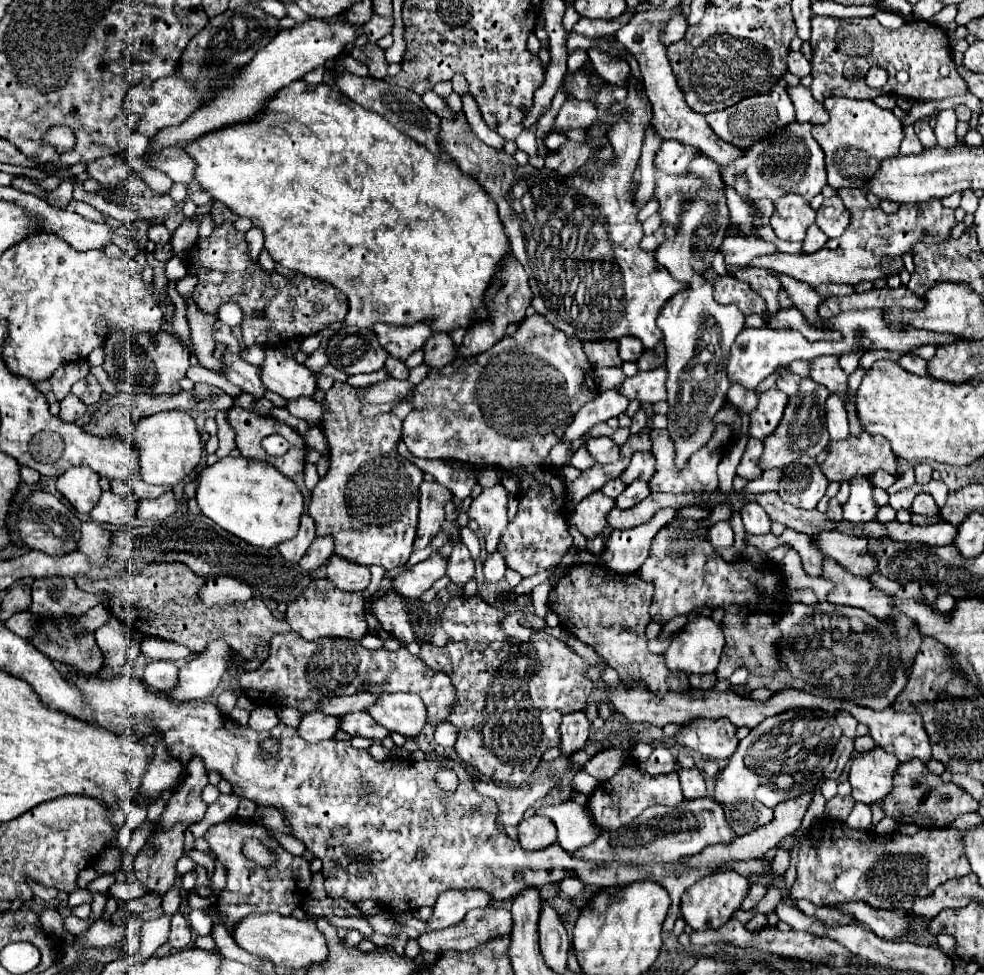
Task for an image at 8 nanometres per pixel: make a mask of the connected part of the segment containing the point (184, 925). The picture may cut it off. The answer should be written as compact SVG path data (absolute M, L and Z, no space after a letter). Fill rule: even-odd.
M176 910L174 916L170 918L170 924L172 924L172 928L170 928L168 944L178 950L183 946L188 946L192 942L192 930L186 920L186 914L182 910Z

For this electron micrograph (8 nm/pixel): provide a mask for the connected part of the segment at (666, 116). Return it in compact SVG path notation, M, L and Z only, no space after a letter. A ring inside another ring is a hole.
M674 8L672 12L662 12L662 14L648 14L648 12L640 12L636 16L630 18L630 22L626 26L622 26L616 32L616 40L628 48L630 54L634 54L634 58L640 62L640 72L642 72L642 80L644 80L644 88L646 94L652 102L654 108L654 132L662 138L662 140L678 140L682 144L690 144L696 146L698 150L702 150L702 154L706 154L708 158L712 158L718 164L730 164L734 162L734 158L742 156L740 148L734 148L732 144L726 144L724 140L718 140L718 136L712 132L712 128L708 128L706 120L702 114L694 112L686 100L682 90L676 84L676 76L670 68L670 62L666 58L666 48L660 42L660 34L664 28L664 22L672 16L682 12L682 8Z

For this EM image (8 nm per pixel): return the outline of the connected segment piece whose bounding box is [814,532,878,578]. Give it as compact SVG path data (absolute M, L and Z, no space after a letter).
M822 532L814 540L824 552L824 556L834 558L838 564L842 564L848 572L854 572L856 576L868 578L878 568L878 560L874 560L874 554L868 550L864 538L852 538L840 532Z

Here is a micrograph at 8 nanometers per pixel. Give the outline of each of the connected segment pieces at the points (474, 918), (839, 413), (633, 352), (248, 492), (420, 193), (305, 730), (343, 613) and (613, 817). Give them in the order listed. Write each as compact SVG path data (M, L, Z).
M488 906L484 910L470 910L466 920L456 926L420 934L418 944L422 950L434 954L442 954L446 950L472 950L498 936L510 934L510 928L510 910Z
M842 398L826 400L826 426L828 426L832 440L844 440L846 436L850 436L848 414L846 414Z
M624 336L624 338L626 340L618 342L620 344L620 358L624 362L636 362L642 356L644 346L642 346L642 342L638 338L632 338L632 336Z
M222 458L212 466L202 468L198 476L198 492L196 492L198 506L204 516L214 520L218 526L222 526L226 532L238 536L240 540L256 546L256 548L272 548L278 546L290 538L296 536L300 526L300 516L304 514L304 496L296 488L294 482L290 482L282 472L278 472L270 464L262 464L256 460L244 460L244 458Z
M296 80L296 82L292 82L288 88L280 90L280 92L266 104L266 110L258 116L258 120L252 120L252 122L248 122L248 124L226 126L226 128L222 128L222 130L214 130L214 132L210 132L210 134L206 134L206 136L202 136L202 138L198 138L198 140L194 140L194 142L190 142L190 144L186 144L184 150L196 160L196 166L198 166L198 168L196 168L196 182L198 182L212 198L224 202L234 214L246 216L246 218L250 218L250 220L254 222L256 228L262 228L262 232L264 232L264 248L270 252L270 256L274 258L274 262L280 262L282 266L286 266L288 270L294 270L294 272L298 272L298 274L316 278L316 280L320 280L320 282L328 282L328 284L332 284L334 288L338 288L342 294L346 294L348 306L350 306L348 316L346 316L346 322L344 322L346 326L372 328L372 326L378 324L378 322L386 322L386 324L392 324L392 326L412 326L412 324L416 324L416 322L424 322L424 320L432 318L432 332L434 332L434 334L440 334L440 332L442 332L442 334L450 334L450 332L456 330L456 328L470 328L474 322L486 320L486 318L488 318L488 308L486 308L486 304L484 304L484 292L486 292L486 288L490 286L490 280L494 278L494 274L498 272L502 260L504 260L506 256L512 256L508 236L506 236L504 226L502 226L502 222L500 222L500 218L498 218L496 202L486 194L486 190L478 184L478 180L476 180L474 176L470 176L470 174L464 174L464 172L458 168L456 162L452 162L452 160L446 158L446 156L436 156L436 154L432 154L432 152L426 150L422 144L410 140L410 136L398 132L388 120L384 120L384 118L378 116L376 112L370 112L370 110L366 110L366 108L360 108L358 104L350 102L346 96L342 96L342 106L340 106L340 100L338 100L338 104L334 104L334 100L330 100L332 104L328 104L328 100L326 100L326 98L320 98L320 96L334 96L334 94L326 94L326 84L310 86L310 84L306 84L304 80Z
M316 710L316 712L302 714L302 720L298 724L298 734L306 742L314 744L314 742L322 742L326 738L332 738L336 734L336 726L338 726L338 718Z
M370 566L371 582L366 590L360 592L342 592L330 584L330 580L312 580L306 590L288 604L286 620L292 626L294 632L298 632L304 640L316 640L316 638L346 638L360 640L368 632L364 603L370 594L374 594L380 588L385 569L381 566Z
M630 758L626 764L622 764L616 770L616 774L610 780L600 782L596 786L596 790L590 796L590 804L586 806L586 810L590 812L592 822L596 828L600 828L600 832L610 832L610 830L618 830L620 826L632 822L642 810L646 810L654 804L678 806L684 800L686 798L682 796L676 772L662 774L662 776L650 776L650 774L640 770L640 766L634 758Z

